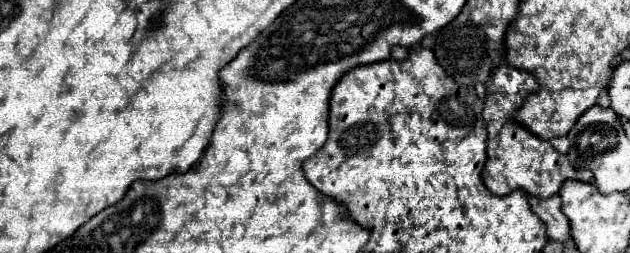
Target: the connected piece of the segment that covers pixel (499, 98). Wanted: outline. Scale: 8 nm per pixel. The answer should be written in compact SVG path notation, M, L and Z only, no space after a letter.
M512 65L496 67L496 75L486 83L486 103L484 103L484 121L488 129L488 161L484 165L482 179L494 195L508 195L514 189L524 189L528 195L548 199L556 195L566 179L592 181L592 171L574 169L566 155L558 153L550 141L534 135L530 129L520 125L514 119L514 113L520 109L524 99L540 89L536 75Z

